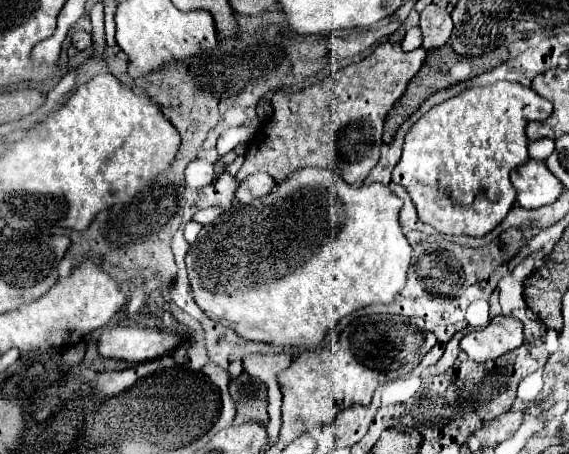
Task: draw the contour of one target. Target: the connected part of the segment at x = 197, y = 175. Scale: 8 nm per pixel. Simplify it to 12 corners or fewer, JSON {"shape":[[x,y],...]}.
{"shape":[[195,159],[185,169],[187,187],[199,189],[215,179],[213,163]]}

